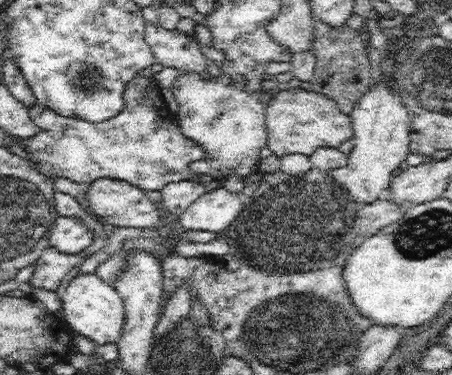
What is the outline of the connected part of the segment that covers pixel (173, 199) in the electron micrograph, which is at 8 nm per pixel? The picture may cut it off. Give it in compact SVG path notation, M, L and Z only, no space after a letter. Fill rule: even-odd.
M190 179L181 182L169 182L162 189L161 208L166 213L178 214L205 194L205 185Z

